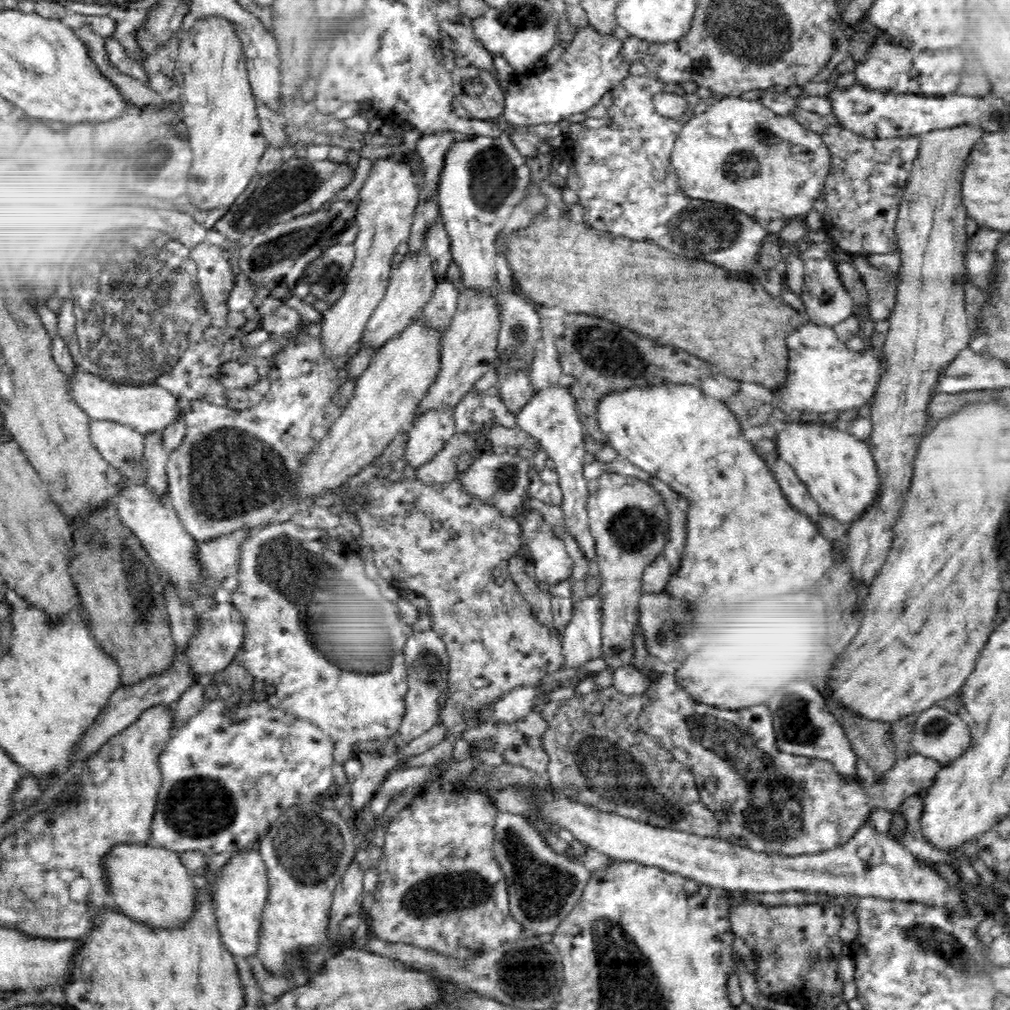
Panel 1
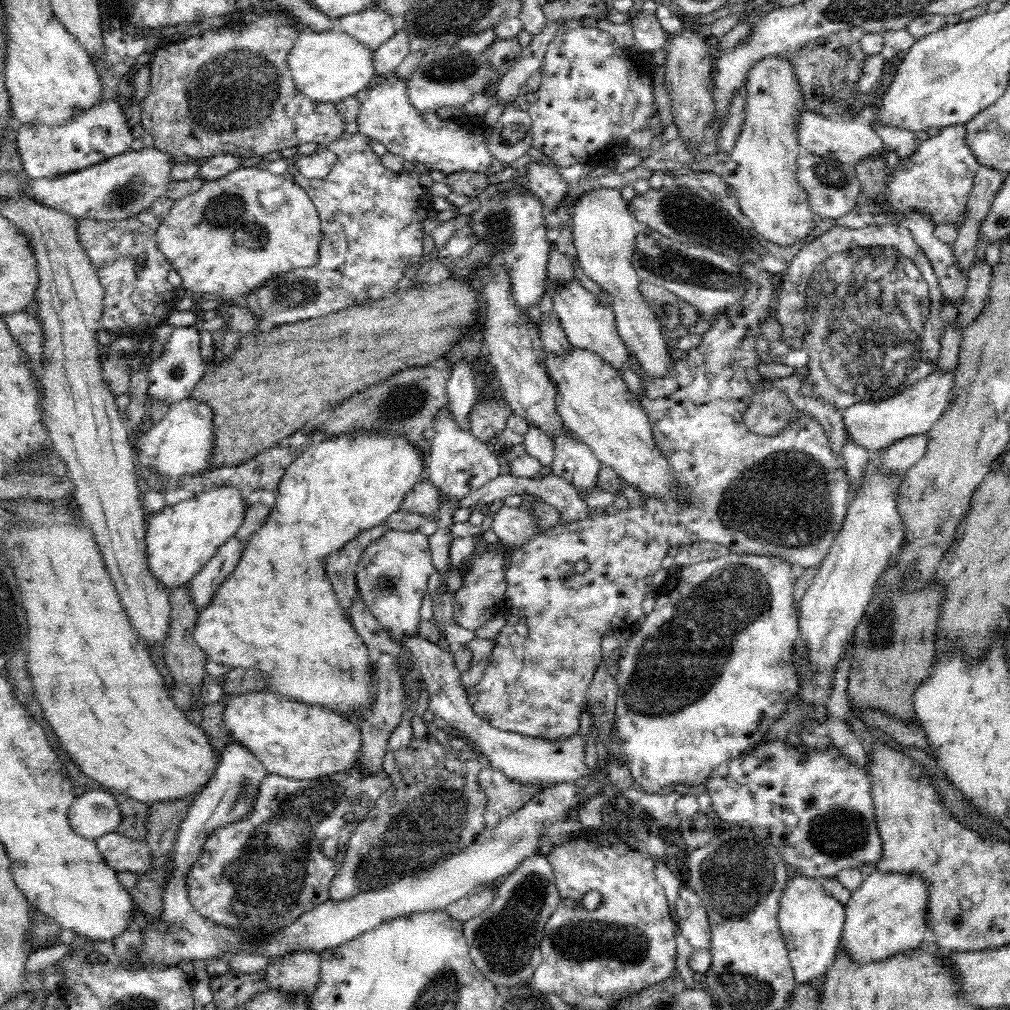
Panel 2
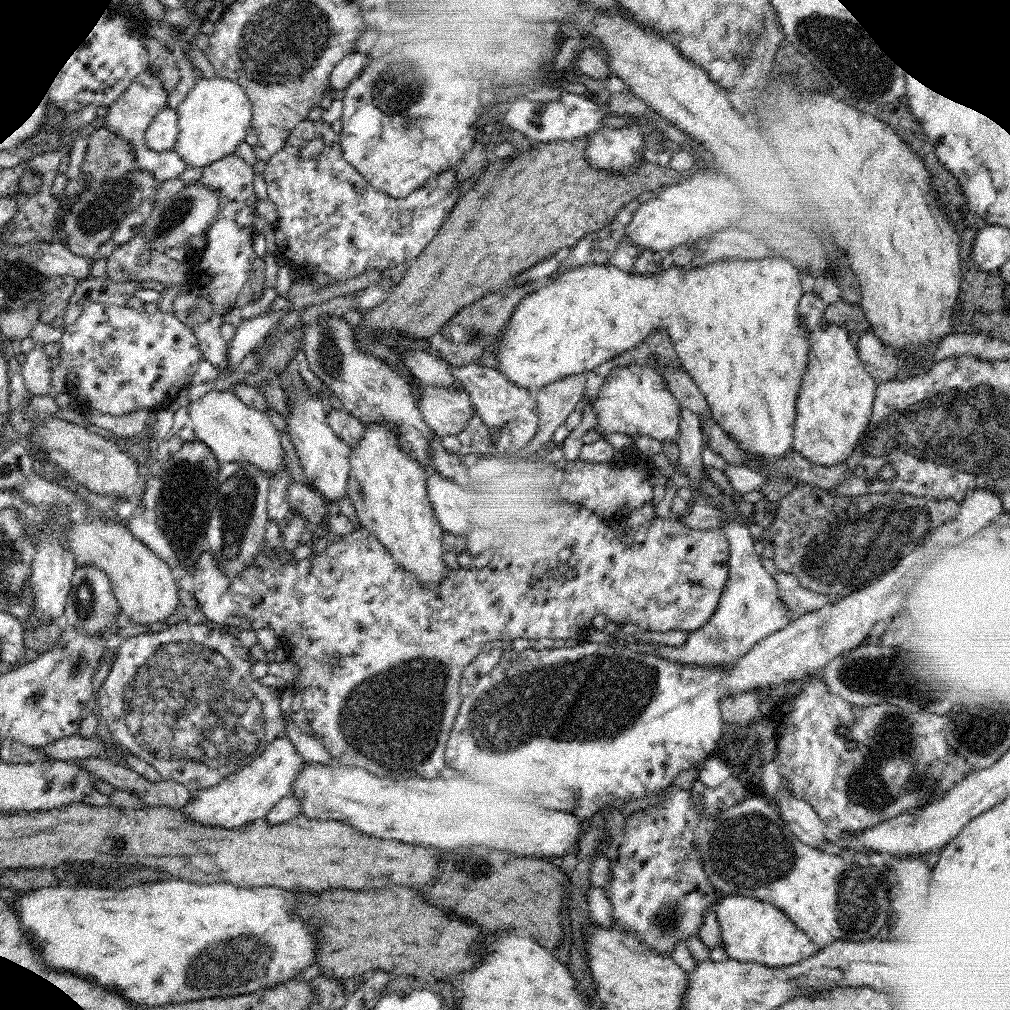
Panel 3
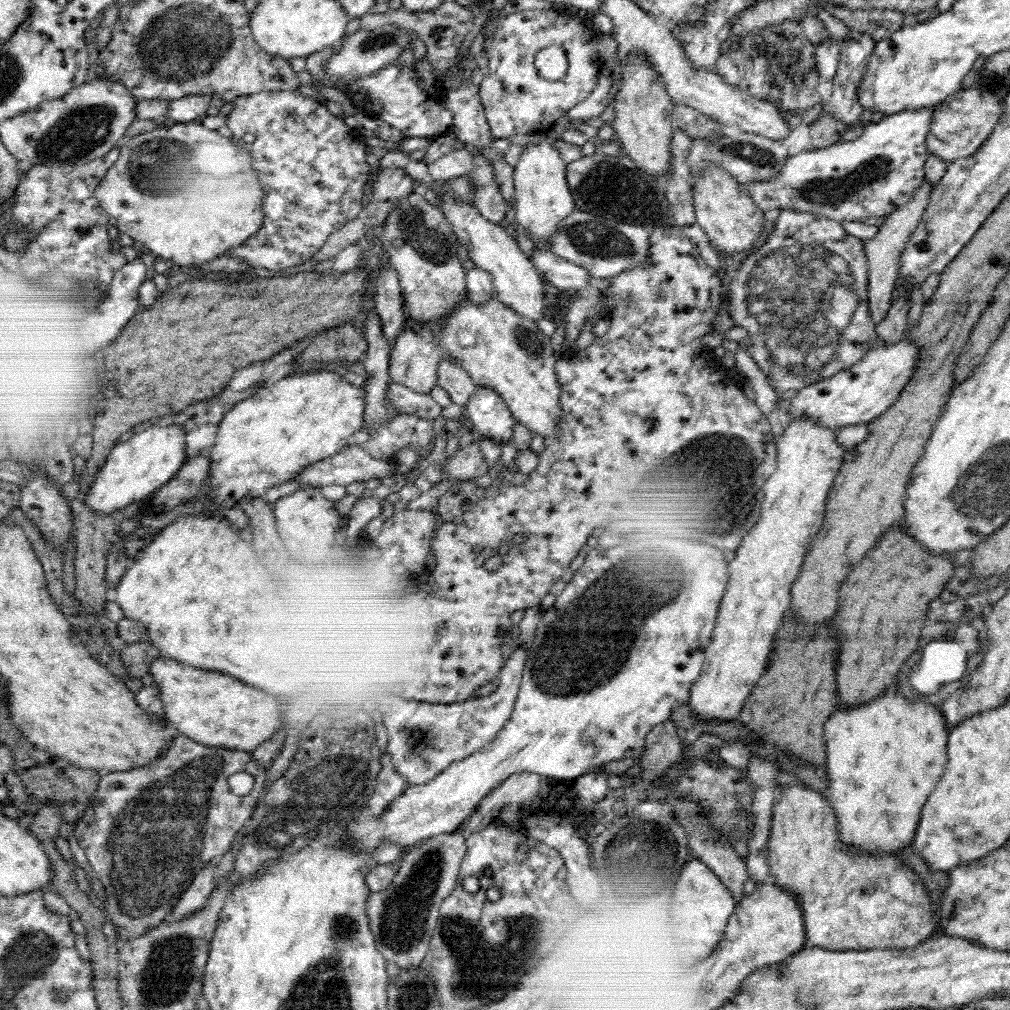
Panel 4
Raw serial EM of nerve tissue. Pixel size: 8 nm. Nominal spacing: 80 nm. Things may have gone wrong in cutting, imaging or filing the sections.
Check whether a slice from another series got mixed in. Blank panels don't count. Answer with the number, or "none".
none

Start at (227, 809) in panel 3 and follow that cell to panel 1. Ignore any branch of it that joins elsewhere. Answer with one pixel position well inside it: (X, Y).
(150, 409)

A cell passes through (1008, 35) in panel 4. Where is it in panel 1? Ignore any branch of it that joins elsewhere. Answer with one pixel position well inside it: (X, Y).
(39, 64)

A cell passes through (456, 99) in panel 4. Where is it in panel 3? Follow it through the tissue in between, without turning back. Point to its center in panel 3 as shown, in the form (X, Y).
(213, 345)

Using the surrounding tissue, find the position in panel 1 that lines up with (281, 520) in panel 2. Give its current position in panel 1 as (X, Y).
(733, 455)

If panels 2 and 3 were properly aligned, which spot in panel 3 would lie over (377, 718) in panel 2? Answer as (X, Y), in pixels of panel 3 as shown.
(775, 457)

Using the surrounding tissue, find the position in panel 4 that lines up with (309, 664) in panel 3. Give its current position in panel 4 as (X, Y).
(704, 387)

